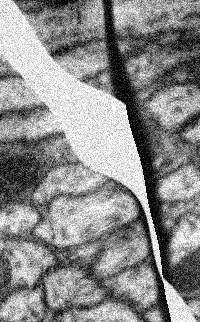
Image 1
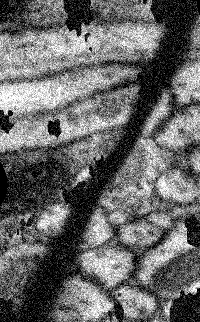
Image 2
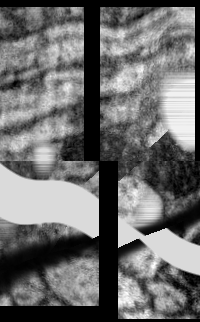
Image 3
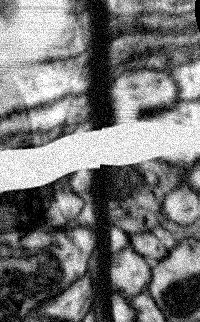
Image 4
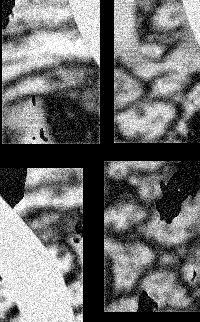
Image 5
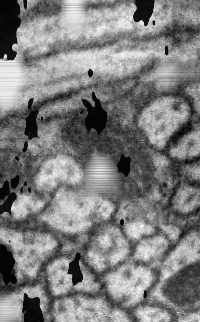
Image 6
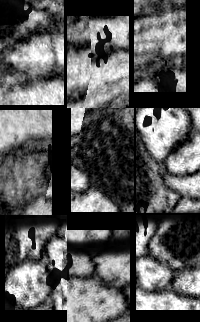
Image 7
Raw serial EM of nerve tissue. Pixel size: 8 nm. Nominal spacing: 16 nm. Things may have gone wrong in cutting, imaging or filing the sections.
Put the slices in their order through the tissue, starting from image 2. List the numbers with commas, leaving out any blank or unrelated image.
2, 1, 4, 3, 5, 6, 7

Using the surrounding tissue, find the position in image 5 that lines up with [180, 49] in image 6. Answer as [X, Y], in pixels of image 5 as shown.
[61, 199]

